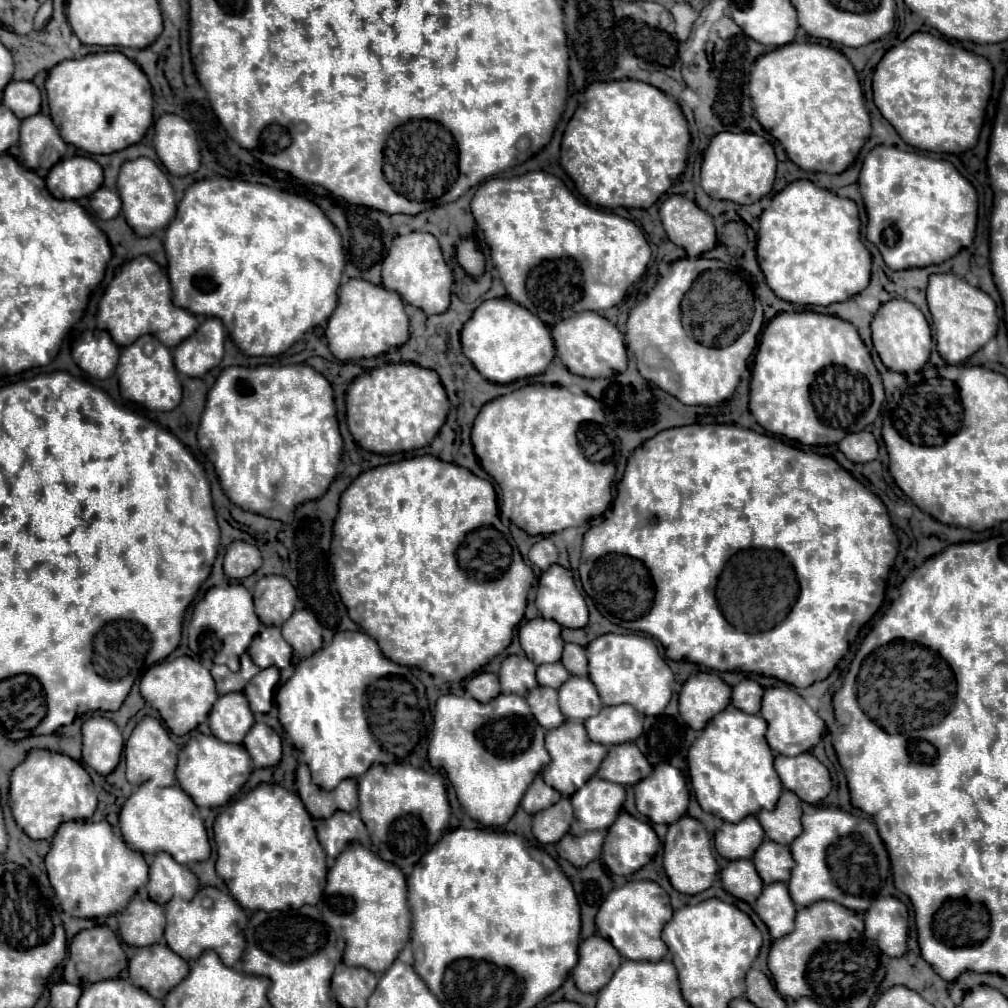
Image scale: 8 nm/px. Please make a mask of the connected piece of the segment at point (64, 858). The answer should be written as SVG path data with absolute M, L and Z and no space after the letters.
M107 821L61 823L51 839L51 851L45 857L45 867L63 911L71 917L85 919L113 915L125 909L137 889L145 885L149 871L145 857L131 849Z

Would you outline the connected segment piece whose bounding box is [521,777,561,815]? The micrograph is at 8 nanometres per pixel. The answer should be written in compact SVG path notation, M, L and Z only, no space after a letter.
M535 777L535 781L531 783L531 787L527 789L527 793L521 799L521 807L527 813L537 813L541 809L547 809L549 805L553 805L553 801L559 801L561 793L557 793L553 787L545 785L545 781L541 777Z

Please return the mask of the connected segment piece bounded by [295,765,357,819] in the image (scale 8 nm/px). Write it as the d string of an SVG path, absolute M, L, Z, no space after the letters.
M307 765L297 767L295 779L297 795L305 803L307 811L315 819L329 819L335 811L355 811L357 809L357 781L345 779L337 789L323 791L311 781L311 773Z

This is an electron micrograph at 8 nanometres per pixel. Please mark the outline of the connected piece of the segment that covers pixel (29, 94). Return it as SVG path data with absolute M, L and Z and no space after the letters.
M11 81L3 93L3 105L19 119L25 119L39 111L41 93L31 81Z

